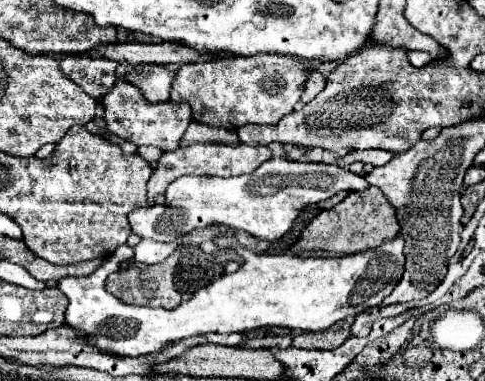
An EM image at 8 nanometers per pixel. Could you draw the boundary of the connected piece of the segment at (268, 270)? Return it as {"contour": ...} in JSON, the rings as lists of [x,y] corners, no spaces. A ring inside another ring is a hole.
{"contour":[[[395,237],[393,241],[383,243],[377,249],[367,249],[363,253],[347,255],[347,257],[297,257],[297,255],[251,255],[247,263],[243,263],[235,273],[223,275],[221,279],[197,289],[189,301],[183,301],[175,309],[165,307],[139,307],[129,305],[117,299],[113,293],[105,289],[105,277],[115,271],[115,267],[123,259],[131,259],[133,249],[129,245],[119,247],[97,271],[87,277],[63,277],[57,281],[57,287],[69,299],[69,307],[65,311],[65,323],[81,333],[81,337],[113,355],[127,355],[139,357],[163,351],[171,343],[193,337],[193,335],[207,335],[207,333],[233,333],[233,331],[251,331],[257,327],[289,327],[301,331],[323,331],[331,327],[335,321],[355,317],[371,307],[379,307],[381,301],[393,291],[403,275],[403,239]]]}

